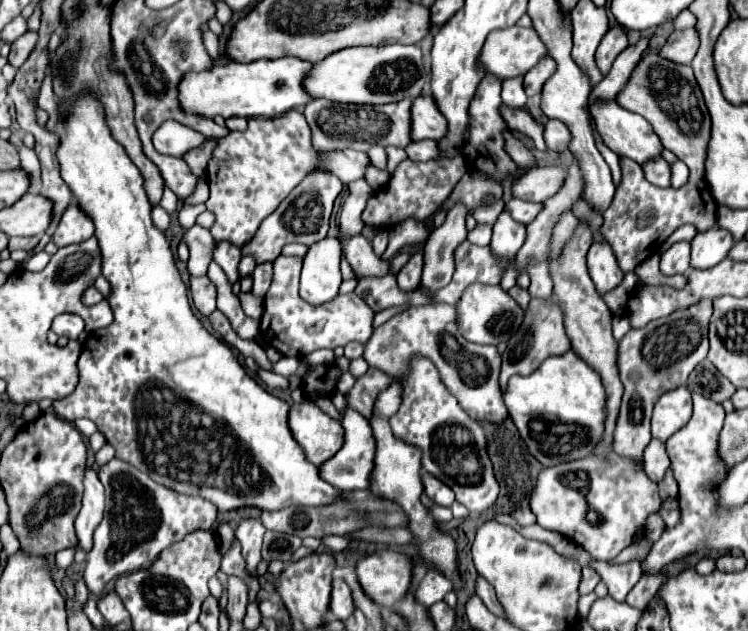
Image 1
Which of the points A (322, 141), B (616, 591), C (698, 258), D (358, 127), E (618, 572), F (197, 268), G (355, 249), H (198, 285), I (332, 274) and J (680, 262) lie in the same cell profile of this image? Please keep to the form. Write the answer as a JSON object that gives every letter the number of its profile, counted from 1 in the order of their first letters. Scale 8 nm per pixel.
{"A":1,"B":2,"C":3,"D":1,"E":2,"F":4,"G":5,"H":6,"I":7,"J":8}

